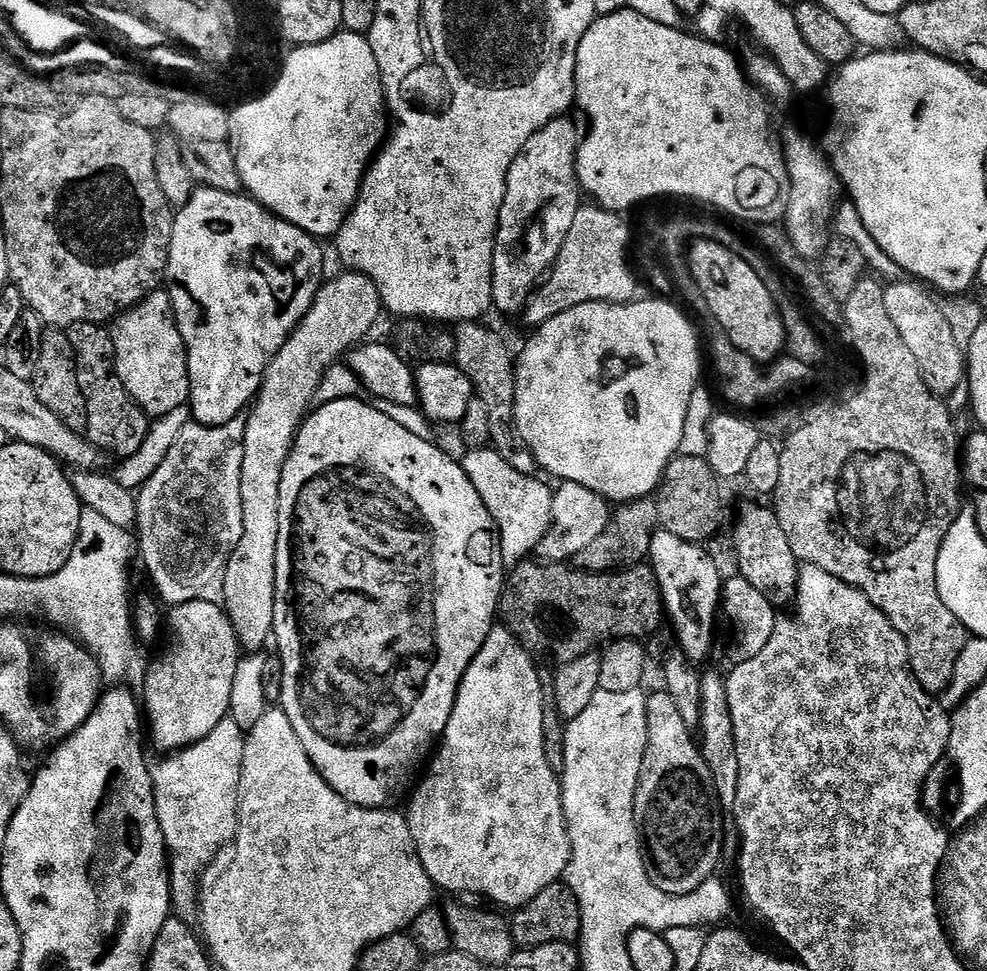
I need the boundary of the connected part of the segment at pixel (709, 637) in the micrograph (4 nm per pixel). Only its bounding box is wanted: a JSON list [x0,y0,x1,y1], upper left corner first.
[650,530,722,662]

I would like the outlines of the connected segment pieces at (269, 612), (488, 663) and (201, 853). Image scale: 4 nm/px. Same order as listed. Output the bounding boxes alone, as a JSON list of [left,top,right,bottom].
[[222,270,382,653],[406,626,572,910],[151,718,246,918]]

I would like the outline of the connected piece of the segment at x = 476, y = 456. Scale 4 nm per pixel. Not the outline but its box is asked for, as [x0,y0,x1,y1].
[462,446,553,570]

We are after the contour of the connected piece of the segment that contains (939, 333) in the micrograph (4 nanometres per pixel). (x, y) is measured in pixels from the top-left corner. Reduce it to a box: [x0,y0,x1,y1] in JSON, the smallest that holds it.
[884,278,966,398]

